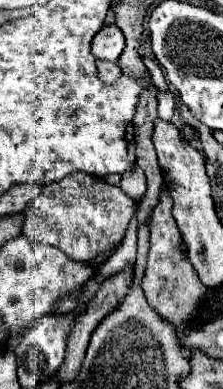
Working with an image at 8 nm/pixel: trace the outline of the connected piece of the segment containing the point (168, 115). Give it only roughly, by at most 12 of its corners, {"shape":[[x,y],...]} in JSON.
{"shape":[[158,89],[158,117],[170,121],[174,117],[174,95]]}

